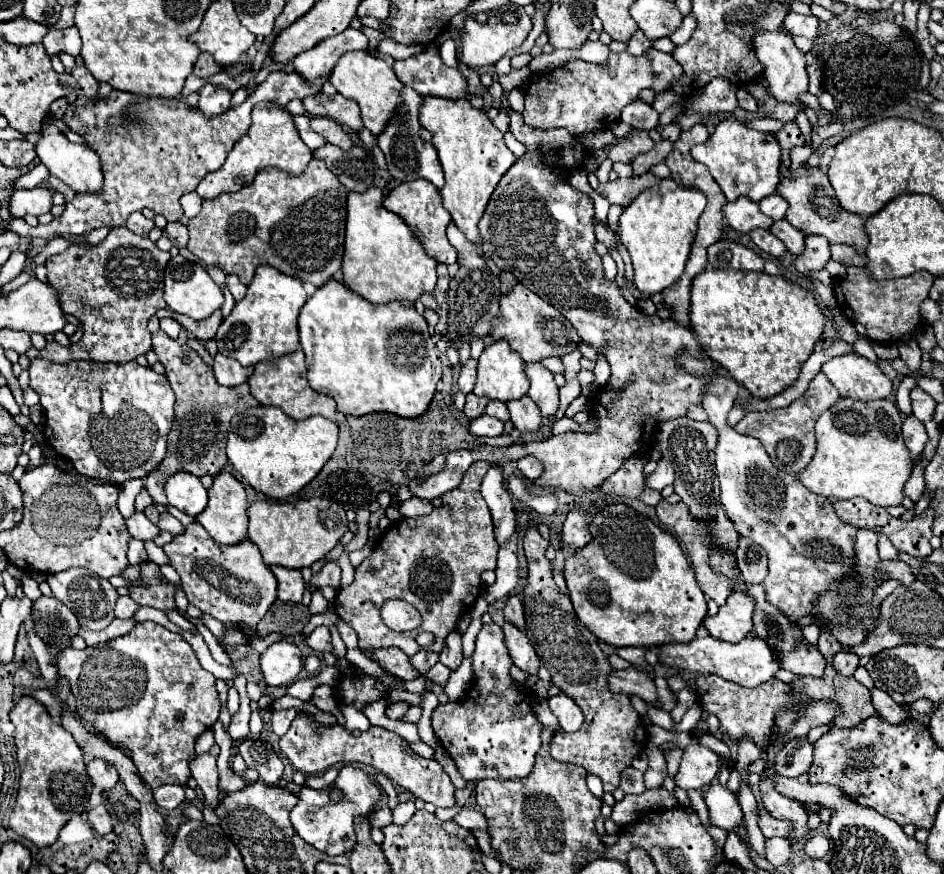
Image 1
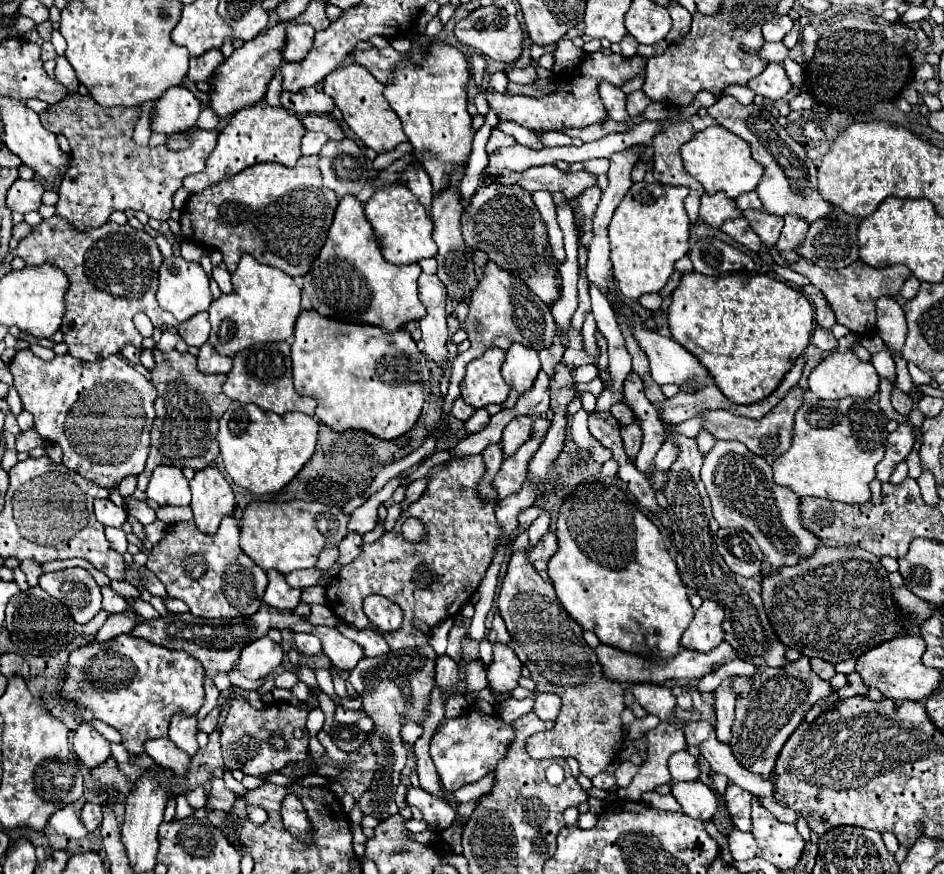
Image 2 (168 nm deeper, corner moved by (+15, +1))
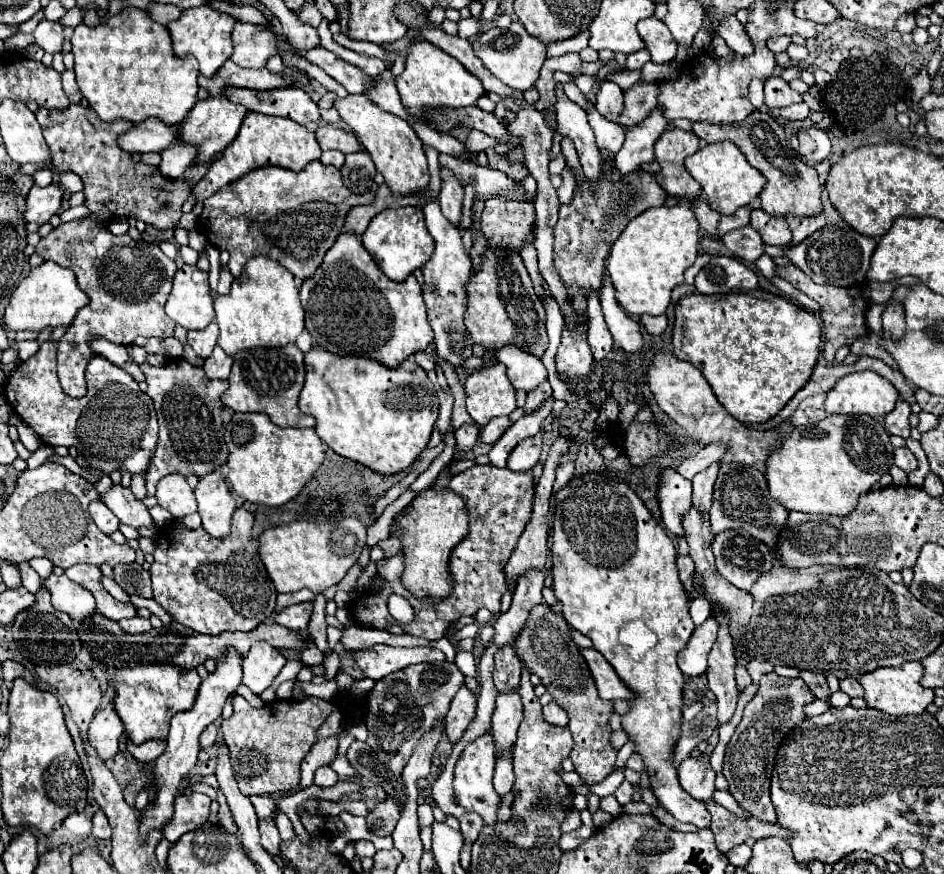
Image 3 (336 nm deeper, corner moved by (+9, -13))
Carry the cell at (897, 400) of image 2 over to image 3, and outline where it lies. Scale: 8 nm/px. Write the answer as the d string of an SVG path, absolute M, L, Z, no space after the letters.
M903 399L897 401L895 409L885 417L885 429L891 435L899 435L899 437L909 437L909 415L911 415L911 405Z

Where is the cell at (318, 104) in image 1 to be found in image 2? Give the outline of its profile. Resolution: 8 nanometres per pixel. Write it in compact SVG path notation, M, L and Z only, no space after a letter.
M307 87L297 93L281 91L281 105L297 115L329 115L335 109L335 101L315 87Z

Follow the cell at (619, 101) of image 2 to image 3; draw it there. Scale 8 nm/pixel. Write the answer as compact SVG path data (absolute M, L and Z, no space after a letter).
M603 81L601 89L597 93L595 107L603 117L615 119L623 109L623 91L619 89L619 85L615 85L611 81Z

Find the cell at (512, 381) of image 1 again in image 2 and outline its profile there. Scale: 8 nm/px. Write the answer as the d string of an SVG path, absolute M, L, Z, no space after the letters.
M487 349L479 359L469 361L467 375L461 381L461 397L471 407L479 409L491 403L503 403L509 395L509 385L501 377L505 351Z

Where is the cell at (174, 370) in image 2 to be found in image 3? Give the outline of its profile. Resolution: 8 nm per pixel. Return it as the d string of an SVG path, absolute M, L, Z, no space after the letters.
M181 357L153 367L149 363L141 365L147 381L147 395L155 403L155 413L159 419L159 441L151 457L149 469L145 473L147 495L155 493L155 485L167 473L197 475L203 477L227 461L227 445L223 433L233 417L233 411L221 403L221 393L227 389L227 381L207 379L201 367L195 367Z

